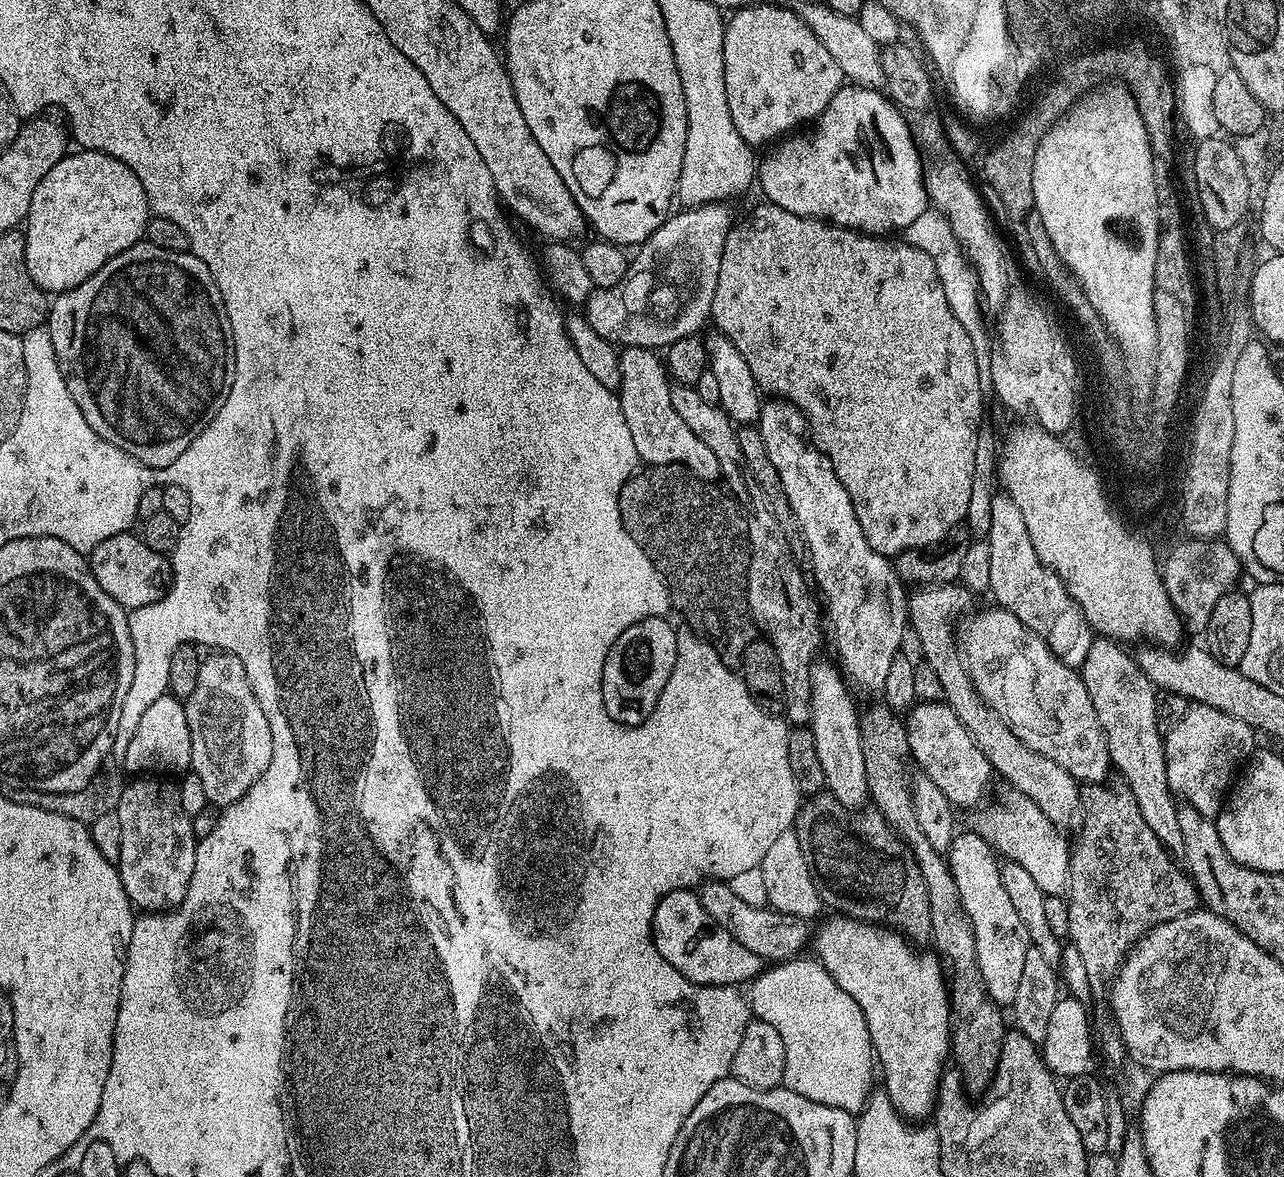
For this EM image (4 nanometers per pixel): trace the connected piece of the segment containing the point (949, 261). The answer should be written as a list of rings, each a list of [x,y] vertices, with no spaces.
[[[929,208],[920,214],[910,226],[904,229],[904,238],[908,241],[908,244],[915,246],[915,248],[921,248],[924,252],[930,254],[936,267],[936,276],[939,278],[940,284],[943,286],[943,292],[946,294],[946,300],[950,303],[950,308],[954,310],[958,320],[963,322],[963,328],[972,337],[973,344],[976,347],[980,383],[983,387],[991,387],[994,346],[991,337],[990,340],[988,338],[985,322],[982,320],[970,320],[974,306],[974,294],[976,295],[975,286],[978,281],[975,277],[975,271],[968,263],[963,249],[957,242],[949,220],[946,219],[943,212],[935,208]]]

